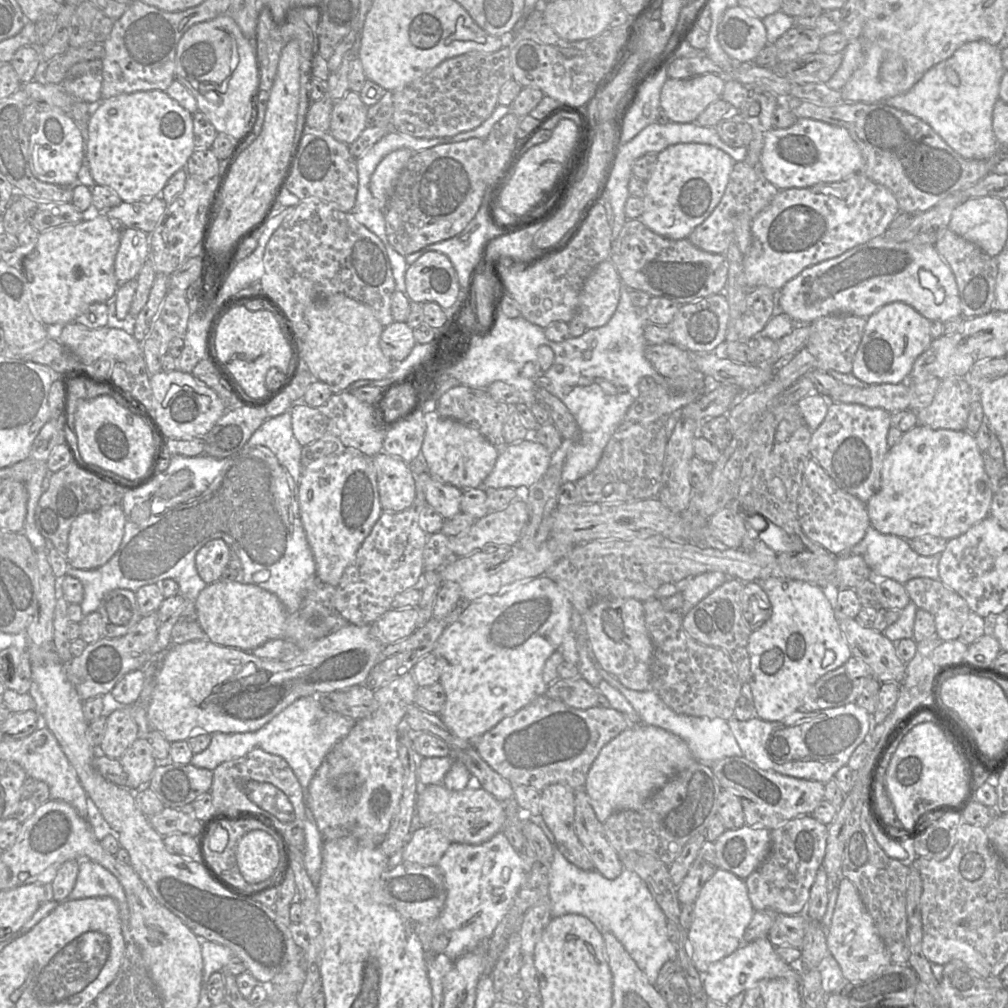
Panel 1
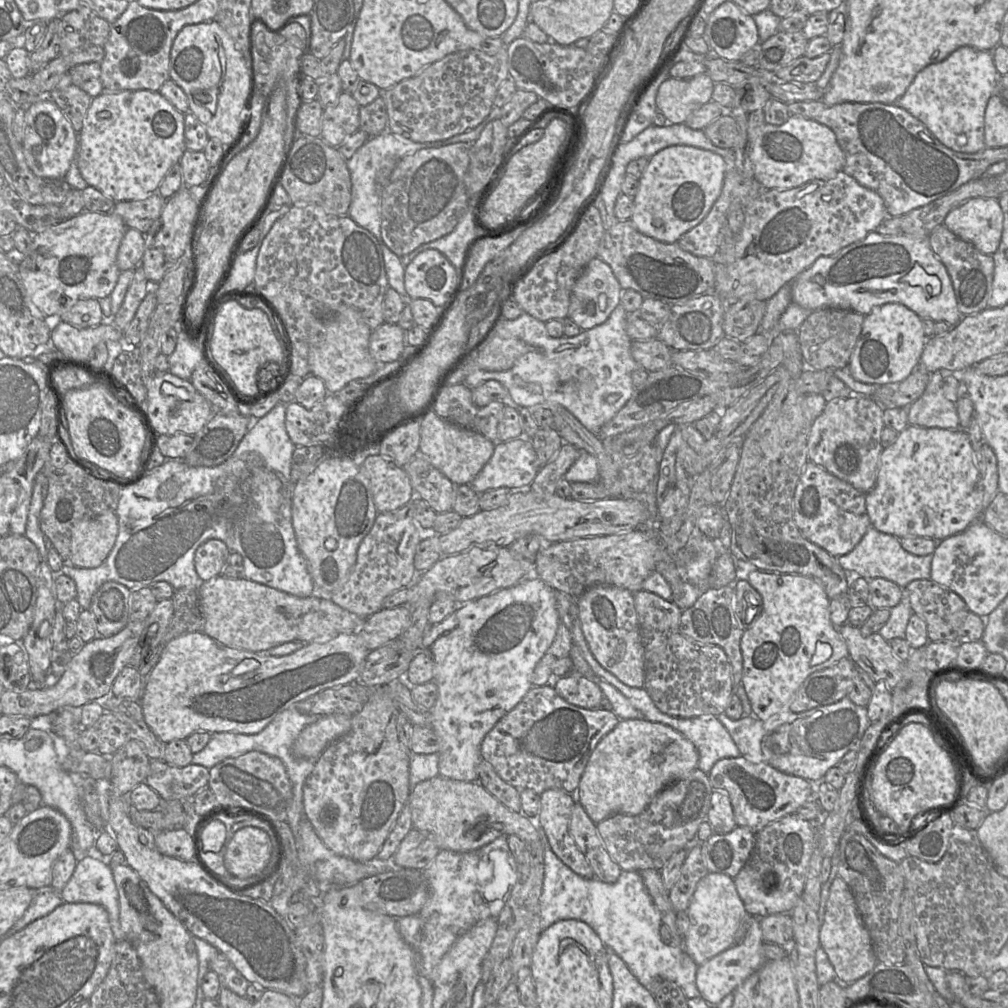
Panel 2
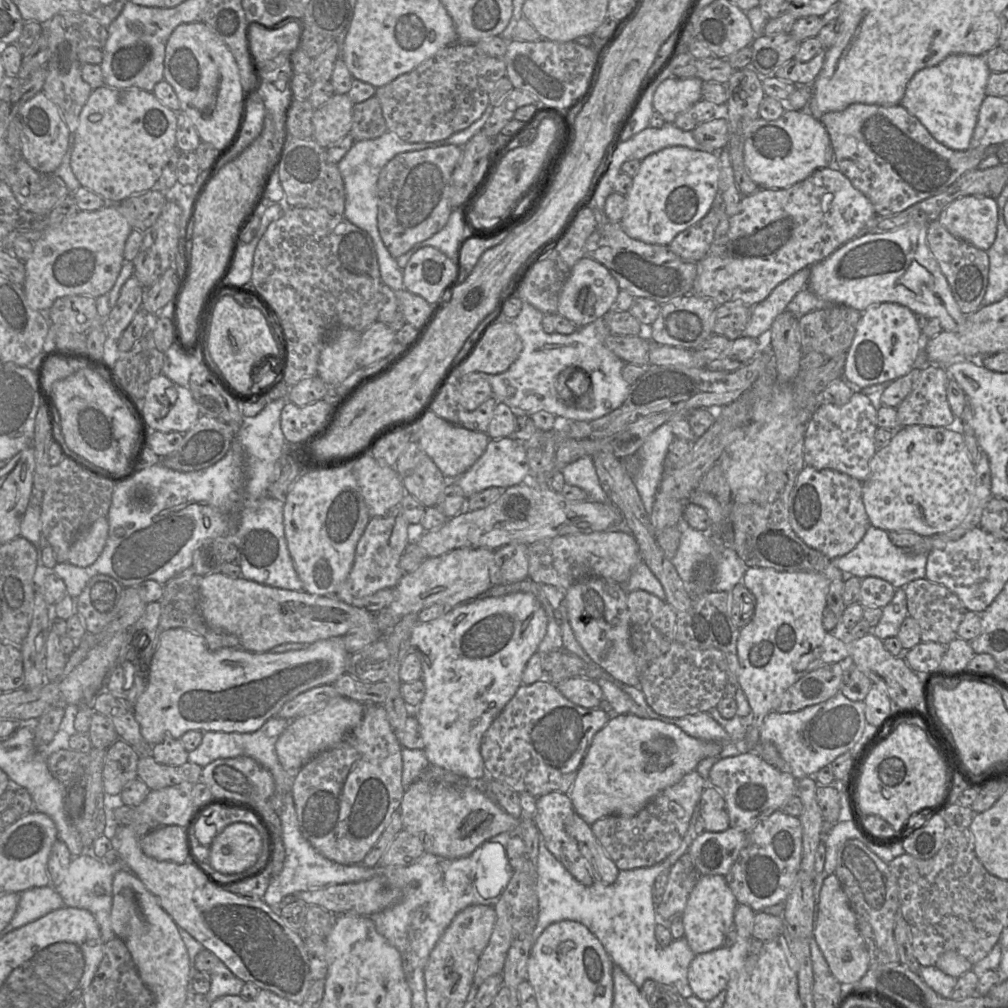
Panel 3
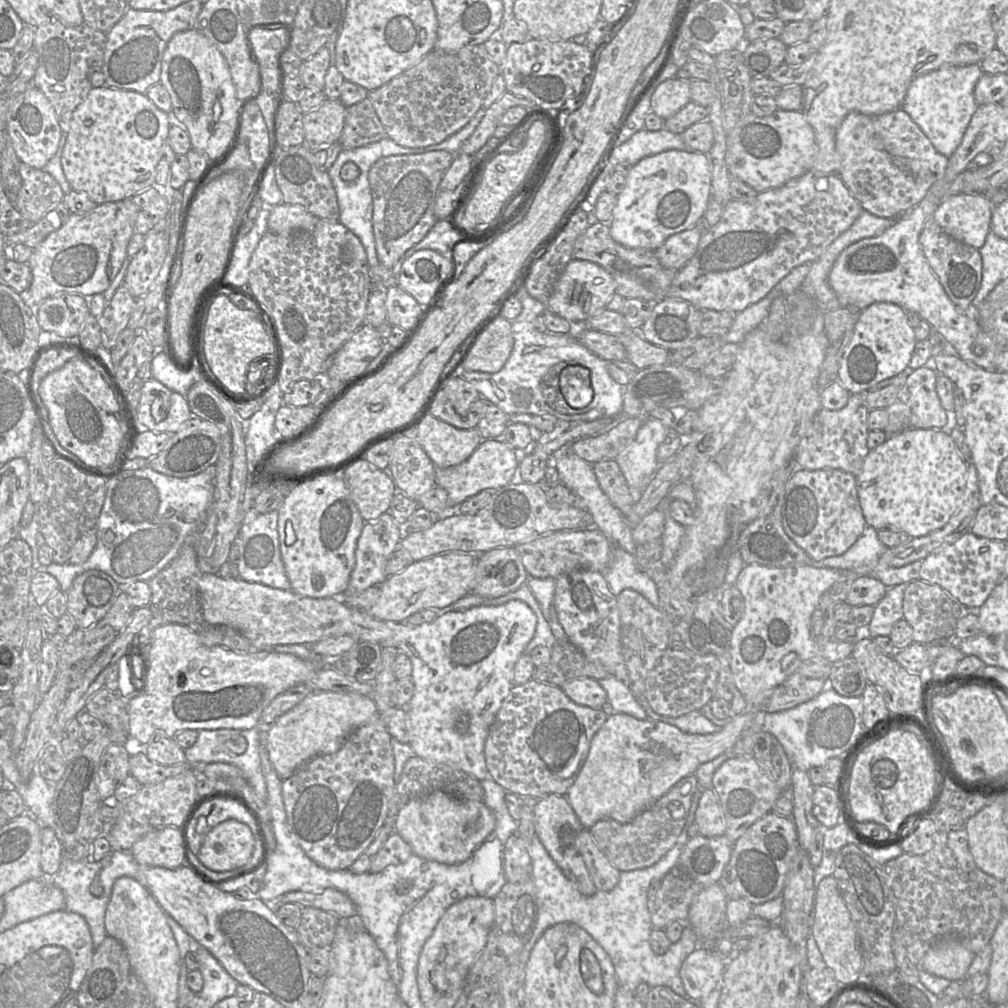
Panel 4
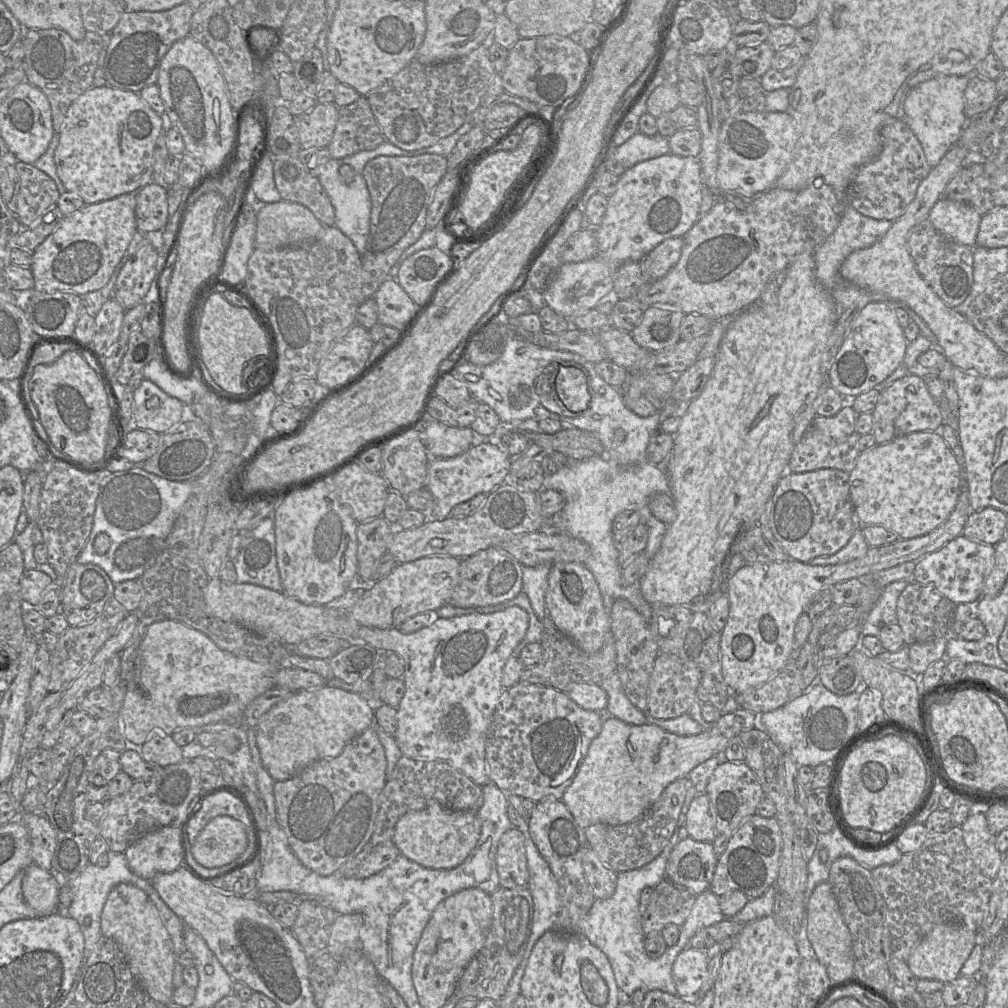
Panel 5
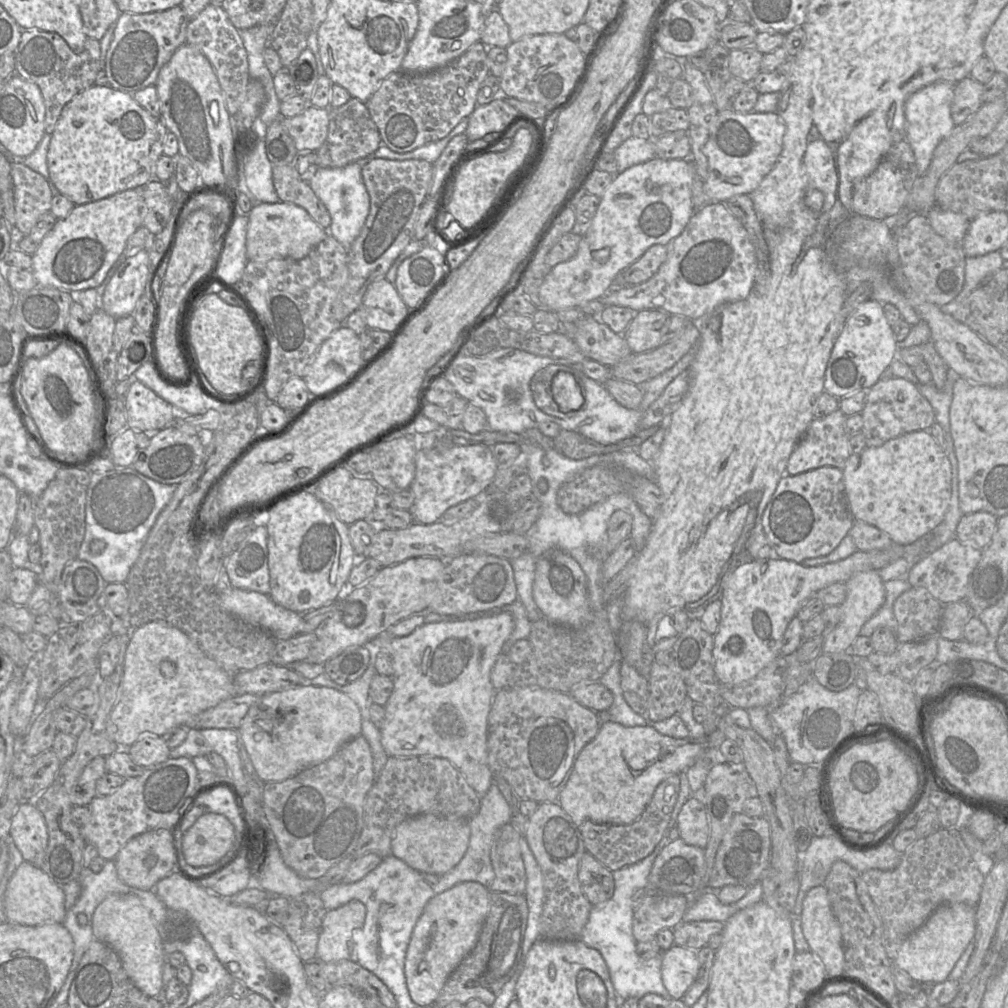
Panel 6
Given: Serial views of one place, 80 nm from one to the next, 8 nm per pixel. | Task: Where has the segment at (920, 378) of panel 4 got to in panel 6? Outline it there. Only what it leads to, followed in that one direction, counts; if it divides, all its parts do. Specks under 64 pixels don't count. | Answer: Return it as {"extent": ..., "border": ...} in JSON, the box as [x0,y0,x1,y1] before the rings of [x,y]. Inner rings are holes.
{"extent":[860,376,936,447],"border":[[[895,376],[887,380],[879,379],[868,389],[866,404],[860,414],[863,420],[861,432],[866,438],[867,447],[881,446],[888,440],[909,432],[929,430],[936,422],[933,407],[916,385]]]}

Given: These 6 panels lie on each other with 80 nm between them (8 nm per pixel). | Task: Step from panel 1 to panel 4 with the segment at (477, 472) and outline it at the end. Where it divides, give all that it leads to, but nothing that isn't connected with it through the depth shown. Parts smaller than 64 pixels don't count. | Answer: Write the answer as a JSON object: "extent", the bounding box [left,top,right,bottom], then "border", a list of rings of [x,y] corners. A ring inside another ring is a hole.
{"extent":[412,413,483,468],"border":[[[430,413],[412,434],[436,468],[464,462],[483,440],[477,428],[459,429]]]}

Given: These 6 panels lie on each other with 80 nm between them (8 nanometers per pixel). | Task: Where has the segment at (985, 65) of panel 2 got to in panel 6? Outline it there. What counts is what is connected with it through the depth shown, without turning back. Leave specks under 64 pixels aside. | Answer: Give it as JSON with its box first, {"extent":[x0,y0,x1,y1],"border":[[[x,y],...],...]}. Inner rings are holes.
{"extent":[905,81,955,176],"border":[[[939,81],[926,85],[912,93],[905,101],[905,137],[913,150],[919,176],[927,171],[935,148],[955,126],[951,116],[955,84]]]}

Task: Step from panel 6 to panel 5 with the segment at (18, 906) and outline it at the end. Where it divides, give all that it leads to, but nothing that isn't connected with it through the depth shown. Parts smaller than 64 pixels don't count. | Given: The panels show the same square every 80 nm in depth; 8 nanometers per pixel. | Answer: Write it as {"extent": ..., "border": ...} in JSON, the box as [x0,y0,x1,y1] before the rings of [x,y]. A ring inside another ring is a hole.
{"extent":[22,863,59,918],"border":[[[32,863],[23,871],[22,893],[26,904],[34,910],[34,918],[47,917],[56,912],[59,889],[50,871]]]}

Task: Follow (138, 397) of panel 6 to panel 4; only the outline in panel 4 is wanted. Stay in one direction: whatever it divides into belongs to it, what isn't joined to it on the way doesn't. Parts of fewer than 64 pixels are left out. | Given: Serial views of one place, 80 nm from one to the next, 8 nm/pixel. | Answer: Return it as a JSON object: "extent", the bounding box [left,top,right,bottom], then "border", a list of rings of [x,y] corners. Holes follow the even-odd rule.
{"extent":[135,378,191,433],"border":[[[155,378],[149,379],[143,385],[135,418],[139,430],[175,433],[191,416],[186,396],[169,389]]]}

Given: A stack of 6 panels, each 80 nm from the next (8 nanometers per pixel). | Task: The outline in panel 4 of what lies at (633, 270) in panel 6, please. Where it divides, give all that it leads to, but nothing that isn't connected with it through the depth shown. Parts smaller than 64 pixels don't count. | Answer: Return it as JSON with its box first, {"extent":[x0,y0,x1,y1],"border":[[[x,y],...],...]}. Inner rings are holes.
{"extent":[654,222,706,270],"border":[[[699,222],[687,230],[668,237],[654,251],[660,264],[673,270],[683,267],[695,254],[704,227],[706,227],[704,222]]]}

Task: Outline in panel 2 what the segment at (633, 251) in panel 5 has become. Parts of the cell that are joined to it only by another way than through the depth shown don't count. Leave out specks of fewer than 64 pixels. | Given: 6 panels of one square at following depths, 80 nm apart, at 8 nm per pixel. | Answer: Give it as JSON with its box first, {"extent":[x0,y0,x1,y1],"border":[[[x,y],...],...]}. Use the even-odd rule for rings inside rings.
{"extent":[568,145,728,330],"border":[[[687,145],[664,148],[649,158],[648,165],[639,180],[637,194],[633,197],[630,221],[642,234],[664,243],[677,243],[679,238],[698,225],[718,199],[724,184],[728,166],[715,152]],[[593,258],[576,280],[568,308],[568,317],[582,330],[591,329],[604,323],[612,311],[620,304],[622,288],[610,266],[600,258]]]}

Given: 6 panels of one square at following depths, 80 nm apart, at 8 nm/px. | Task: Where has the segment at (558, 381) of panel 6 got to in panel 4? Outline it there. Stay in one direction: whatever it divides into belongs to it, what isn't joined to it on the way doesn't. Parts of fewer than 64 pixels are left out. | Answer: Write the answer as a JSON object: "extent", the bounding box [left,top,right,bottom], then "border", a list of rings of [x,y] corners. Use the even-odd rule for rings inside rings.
{"extent":[559,365,593,409],"border":[[[568,365],[559,375],[561,392],[567,403],[576,409],[586,407],[593,399],[590,371],[579,365]]]}

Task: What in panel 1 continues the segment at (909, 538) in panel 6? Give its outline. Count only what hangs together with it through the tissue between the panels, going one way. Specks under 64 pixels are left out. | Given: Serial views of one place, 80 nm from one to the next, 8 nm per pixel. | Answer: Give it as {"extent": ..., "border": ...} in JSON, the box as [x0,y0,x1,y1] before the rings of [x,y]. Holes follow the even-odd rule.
{"extent":[866,424,993,542],"border":[[[917,424],[889,448],[882,465],[880,489],[866,504],[871,526],[882,534],[895,535],[908,542],[923,535],[950,540],[989,516],[993,495],[972,434],[966,430],[933,429]]]}

